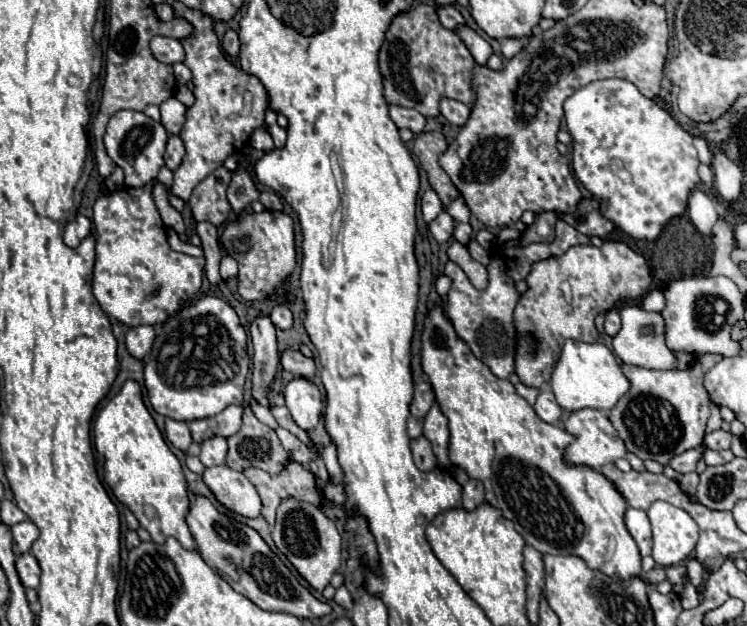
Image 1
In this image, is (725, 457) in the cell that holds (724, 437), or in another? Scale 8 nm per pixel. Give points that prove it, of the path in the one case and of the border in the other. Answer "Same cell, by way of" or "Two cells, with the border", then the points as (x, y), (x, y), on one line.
Two cells, with the border (703, 448), (712, 449), (715, 451), (730, 450)

